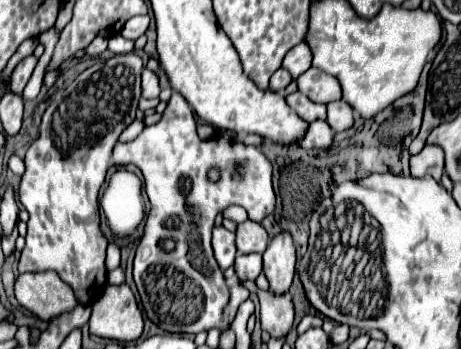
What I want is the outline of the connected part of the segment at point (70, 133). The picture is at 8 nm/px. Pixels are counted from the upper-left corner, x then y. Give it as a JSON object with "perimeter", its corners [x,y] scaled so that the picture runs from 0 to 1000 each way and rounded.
{"perimeter":[[[295,152],[247,158],[221,181],[208,181],[178,203],[156,238],[126,261],[95,330],[87,358],[87,393],[56,433],[56,490],[39,530],[39,570],[65,610],[56,708],[48,713],[39,777],[121,777],[126,794],[148,811],[174,874],[200,874],[230,828],[234,777],[226,759],[234,685],[217,656],[217,593],[213,547],[230,513],[243,461],[243,427],[256,410],[260,381],[295,341],[304,255],[304,203],[312,181]]]}

